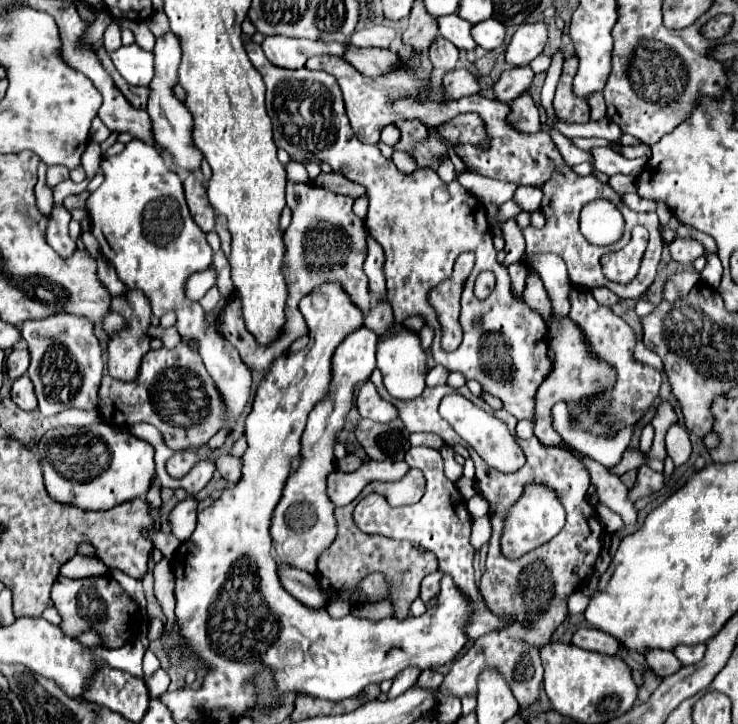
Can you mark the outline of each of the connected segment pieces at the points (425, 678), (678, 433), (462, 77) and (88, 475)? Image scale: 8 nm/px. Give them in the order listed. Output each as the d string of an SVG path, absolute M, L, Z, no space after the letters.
M427 669L427 671L423 671L423 673L419 675L415 687L423 687L423 689L437 689L441 683L443 683L443 675L437 673L437 671Z
M671 425L669 427L669 457L673 459L675 467L681 467L689 455L691 455L691 441L689 441L689 433L681 427L681 425Z
M453 69L443 77L443 91L445 99L459 99L465 95L475 95L479 91L479 83L467 69Z
M103 423L89 425L77 435L77 443L67 443L63 455L41 455L41 469L45 477L45 487L51 499L59 503L73 503L75 507L85 507L89 511L107 511L117 503L143 497L155 475L153 447L131 435Z

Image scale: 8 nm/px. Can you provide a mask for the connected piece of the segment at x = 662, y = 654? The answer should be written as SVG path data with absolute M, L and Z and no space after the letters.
M649 651L647 663L659 677L669 677L683 667L681 661L671 651Z

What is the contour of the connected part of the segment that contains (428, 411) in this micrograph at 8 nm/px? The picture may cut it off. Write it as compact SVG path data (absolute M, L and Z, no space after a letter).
M377 369L373 371L371 375L371 383L377 387L379 395L393 403L399 411L399 417L401 421L405 423L405 429L409 433L415 433L415 431L429 431L429 433L437 433L447 445L463 445L461 437L451 429L451 425L441 419L441 415L437 413L437 407L439 407L439 401L453 393L451 387L447 385L439 385L439 387L427 387L417 399L411 399L411 401L401 401L401 399L393 399L385 387L383 387L383 376Z

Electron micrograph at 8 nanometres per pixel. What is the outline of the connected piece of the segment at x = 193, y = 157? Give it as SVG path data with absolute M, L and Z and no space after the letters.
M169 31L169 35L157 37L153 53L155 53L155 79L149 85L151 95L149 95L147 113L149 113L151 123L153 123L155 141L163 147L165 157L171 157L169 163L171 163L173 169L195 171L195 169L199 169L203 155L201 155L201 151L197 147L193 147L193 139L191 139L193 117L187 111L187 107L183 105L183 101L179 101L173 95L173 87L177 85L177 67L179 67L179 61L181 61L181 47L179 47L179 41L173 35L173 31Z

